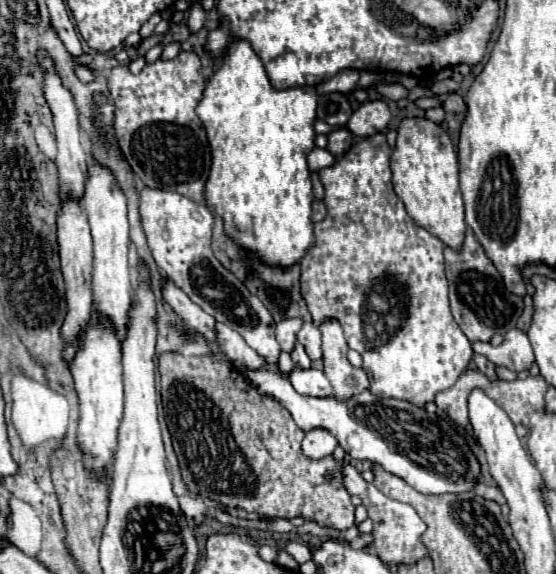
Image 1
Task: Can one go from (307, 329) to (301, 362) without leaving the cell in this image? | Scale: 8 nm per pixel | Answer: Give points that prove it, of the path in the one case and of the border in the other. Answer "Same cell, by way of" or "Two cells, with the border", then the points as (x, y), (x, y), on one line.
Two cells, with the border (297, 341), (300, 342), (300, 344), (304, 345), (304, 348), (306, 349), (308, 356), (311, 358), (311, 361)

